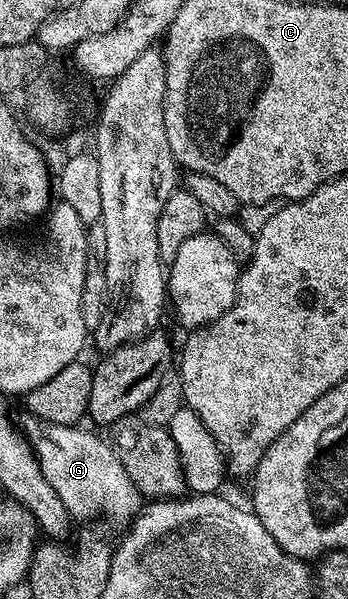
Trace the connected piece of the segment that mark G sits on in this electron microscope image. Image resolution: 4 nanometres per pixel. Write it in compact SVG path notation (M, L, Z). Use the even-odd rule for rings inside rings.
M23 413L21 433L29 443L31 450L38 461L40 472L43 473L48 484L52 484L52 489L60 496L61 503L70 514L71 519L86 518L82 520L94 520L97 514L103 514L110 522L129 523L134 515L138 513L143 505L143 495L139 494L134 487L134 480L124 472L124 466L114 455L110 448L110 443L105 437L102 438L93 429L82 430L81 425L77 426L54 426L50 422L41 422L34 414Z

